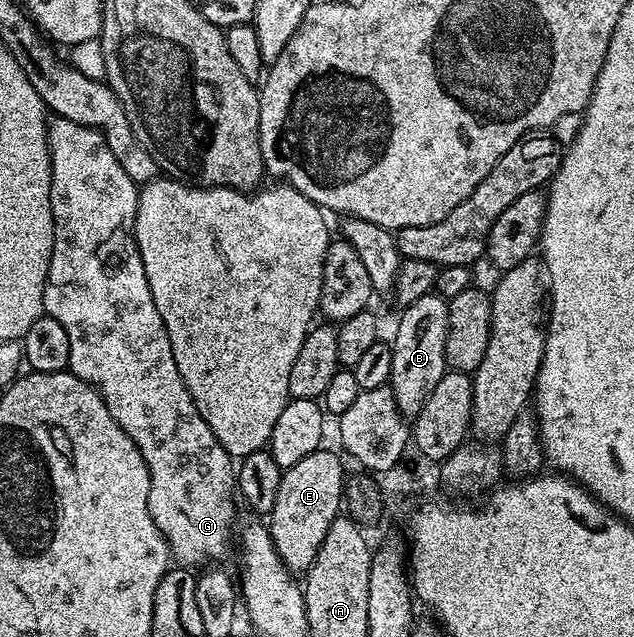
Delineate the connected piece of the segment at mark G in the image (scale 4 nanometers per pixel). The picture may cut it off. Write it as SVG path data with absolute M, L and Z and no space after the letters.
M53 117L48 124L48 151L52 157L52 179L50 180L50 208L54 216L54 252L50 256L50 268L48 279L44 289L44 314L49 318L58 320L62 328L66 328L66 337L70 340L70 360L68 370L74 375L88 382L102 396L106 408L110 408L110 416L118 420L122 432L134 440L136 447L142 452L142 460L146 460L150 472L150 496L148 507L150 516L162 532L162 536L168 542L168 548L173 559L176 558L181 567L199 568L209 564L220 564L228 553L234 550L234 522L232 526L232 513L236 510L237 499L234 491L237 489L236 476L234 473L234 459L228 455L226 448L218 444L216 434L210 432L210 424L202 420L200 409L192 402L192 394L186 388L182 372L178 372L178 364L174 360L174 352L170 352L170 336L166 336L166 324L162 324L162 316L158 308L154 308L154 296L150 284L146 280L146 268L142 264L142 256L138 252L136 243L136 209L140 203L141 191L138 183L126 176L122 164L110 152L110 144L102 136L102 132L95 126L83 126L74 124L74 120Z

